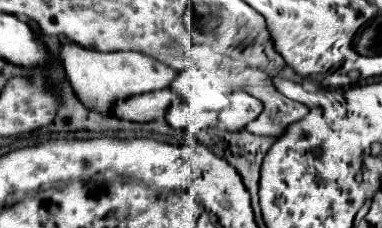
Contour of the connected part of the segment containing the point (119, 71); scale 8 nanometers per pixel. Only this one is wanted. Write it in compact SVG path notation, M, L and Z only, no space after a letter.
M64 43L60 47L60 61L64 65L64 71L70 79L70 85L76 93L76 97L82 101L84 107L110 115L110 107L126 97L138 95L138 93L148 93L152 87L168 87L172 79L176 77L176 71L150 55L144 55L140 51L94 51L80 47L76 43Z

